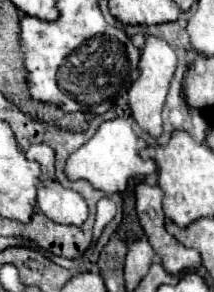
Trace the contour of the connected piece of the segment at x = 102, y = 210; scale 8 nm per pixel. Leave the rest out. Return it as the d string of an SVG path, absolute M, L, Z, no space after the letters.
M101 198L99 200L99 204L97 204L97 218L95 218L95 234L93 234L95 240L101 236L103 228L115 218L115 212L117 212L117 208L115 208L115 204L109 198Z

